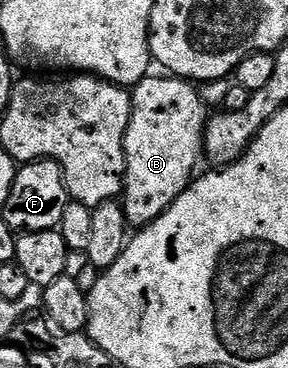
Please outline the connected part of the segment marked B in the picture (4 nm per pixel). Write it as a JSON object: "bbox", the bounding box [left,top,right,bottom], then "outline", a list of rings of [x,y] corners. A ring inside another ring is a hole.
{"bbox":[122,77,210,228],"outline":[[[163,77],[143,78],[131,91],[132,115],[124,137],[122,205],[132,228],[150,225],[172,207],[174,200],[192,185],[196,165],[204,154],[204,128],[210,110],[204,107],[203,96],[183,78]]]}

